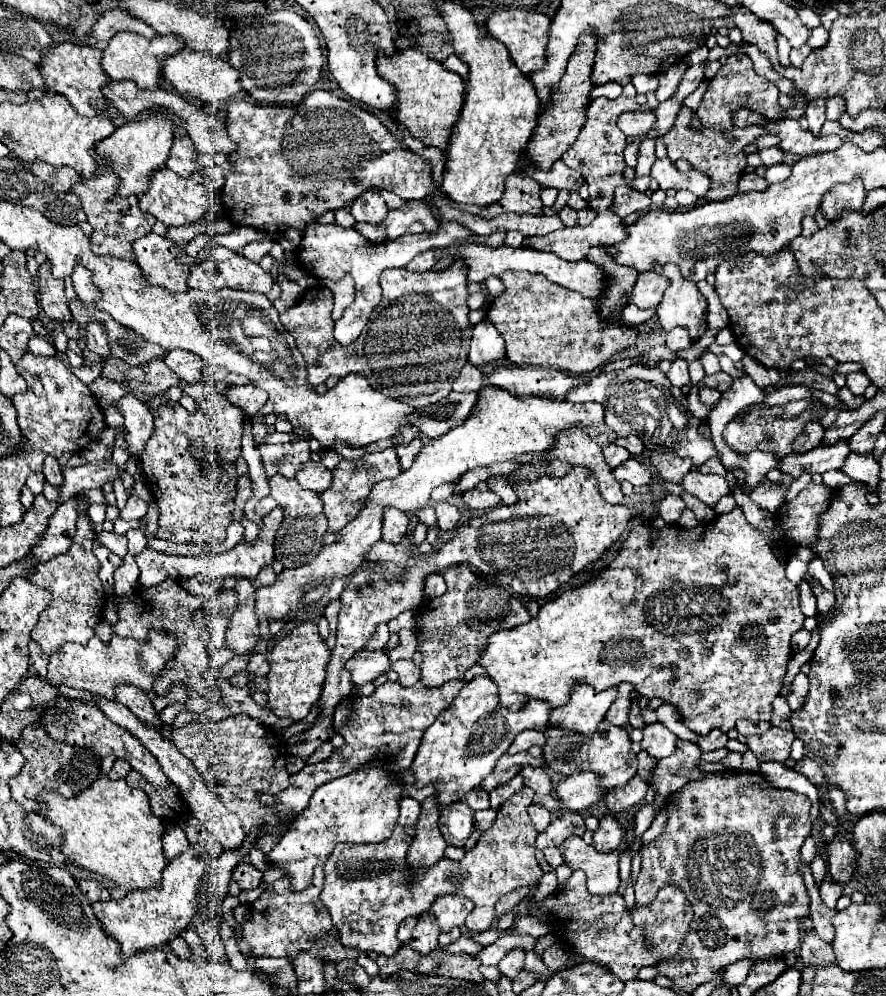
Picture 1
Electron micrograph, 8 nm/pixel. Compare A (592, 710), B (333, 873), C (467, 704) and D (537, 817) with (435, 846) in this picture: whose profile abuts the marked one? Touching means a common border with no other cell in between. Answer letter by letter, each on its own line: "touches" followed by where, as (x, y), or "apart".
A: apart
B: touches (418, 864)
C: touches (438, 801)
D: apart

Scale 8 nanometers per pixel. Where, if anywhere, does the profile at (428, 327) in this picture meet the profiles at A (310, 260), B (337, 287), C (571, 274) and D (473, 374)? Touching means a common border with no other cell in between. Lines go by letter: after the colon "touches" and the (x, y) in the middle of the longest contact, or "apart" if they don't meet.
A: touches (372, 312)
B: touches (332, 300)
C: touches (464, 265)
D: touches (457, 375)

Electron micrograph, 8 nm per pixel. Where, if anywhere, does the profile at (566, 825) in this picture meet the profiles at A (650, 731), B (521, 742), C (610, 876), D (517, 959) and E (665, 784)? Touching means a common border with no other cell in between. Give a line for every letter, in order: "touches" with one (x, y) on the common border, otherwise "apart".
A: apart
B: apart
C: touches (569, 836)
D: apart
E: apart

